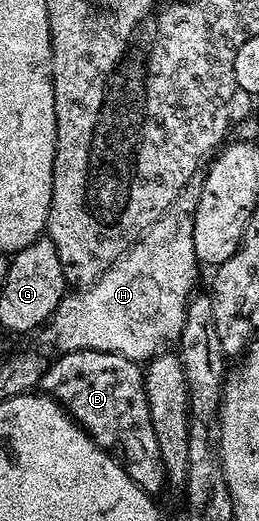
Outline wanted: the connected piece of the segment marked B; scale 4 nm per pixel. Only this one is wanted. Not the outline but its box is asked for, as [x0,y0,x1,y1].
[42,351,165,497]

